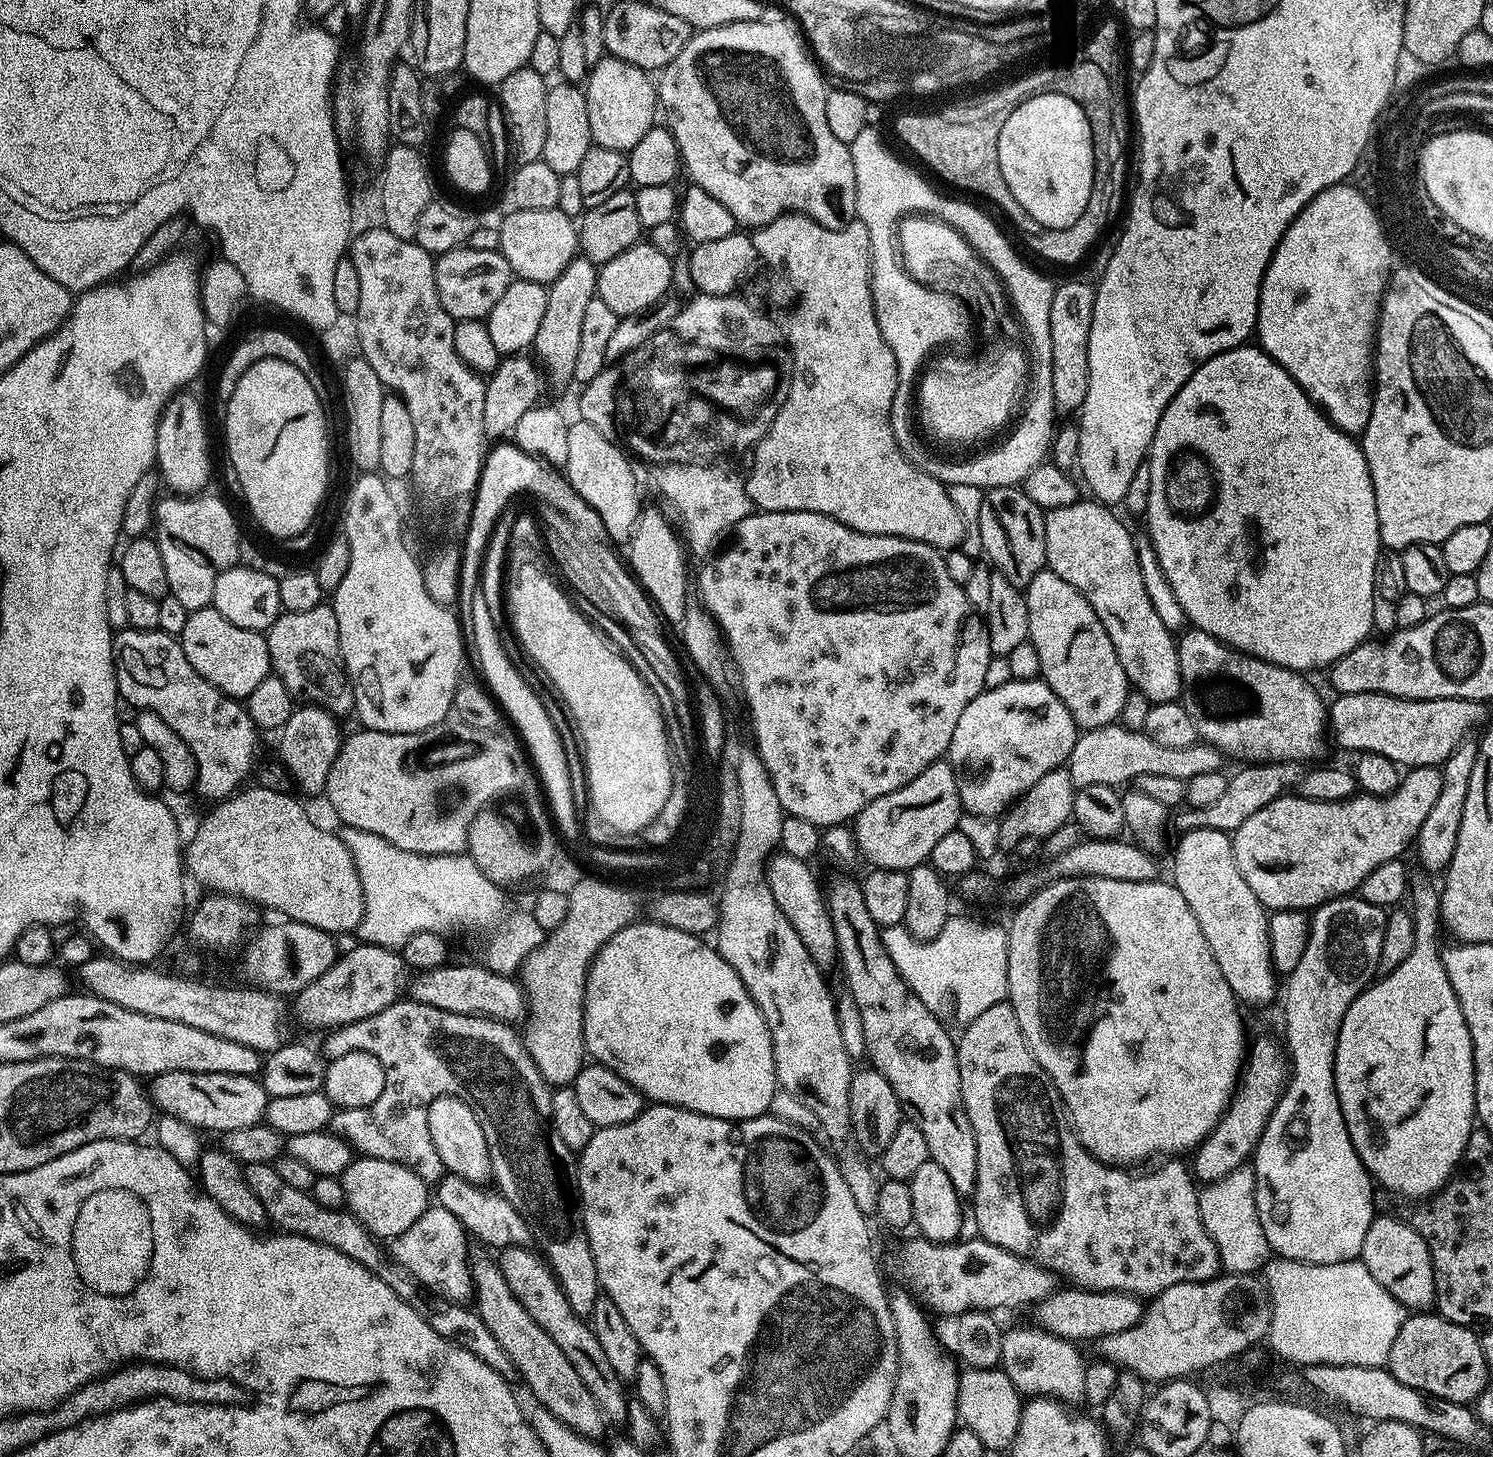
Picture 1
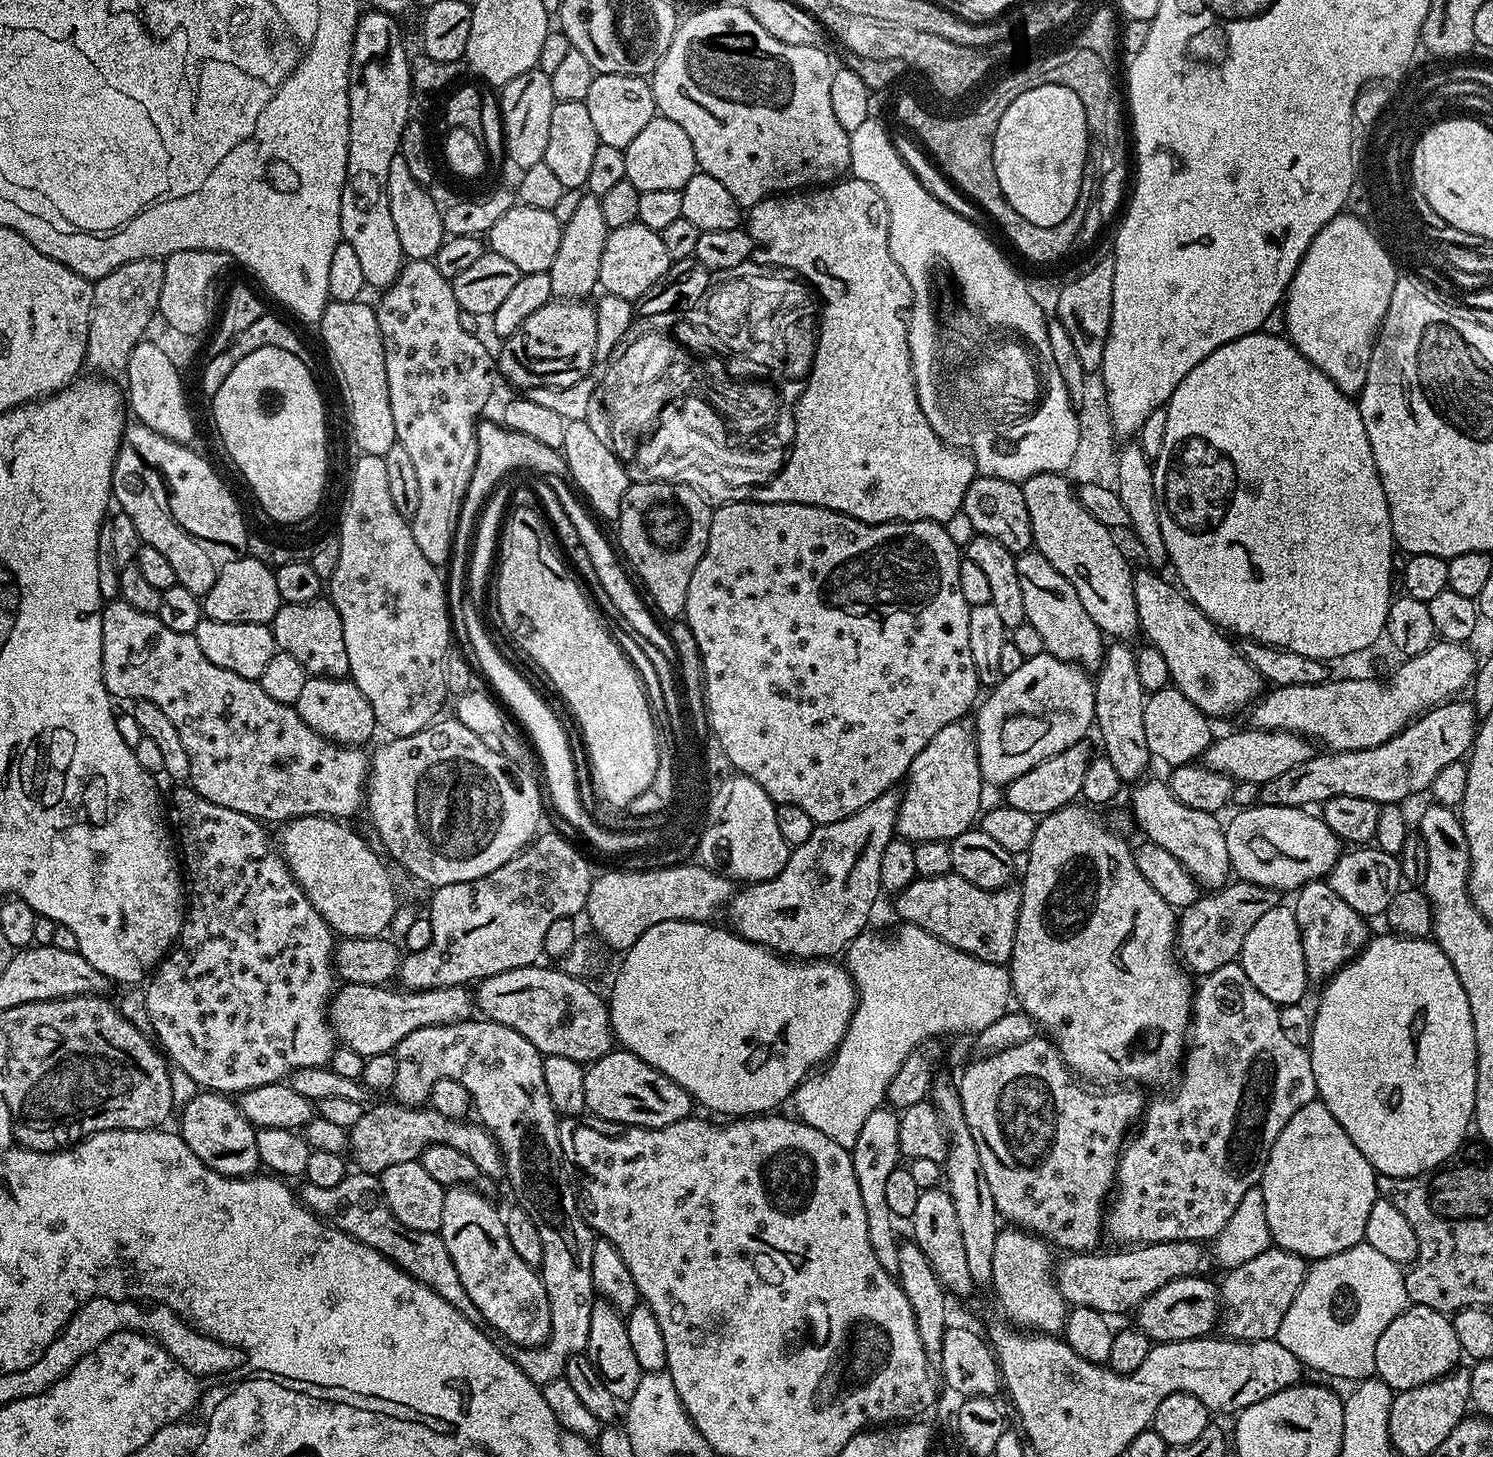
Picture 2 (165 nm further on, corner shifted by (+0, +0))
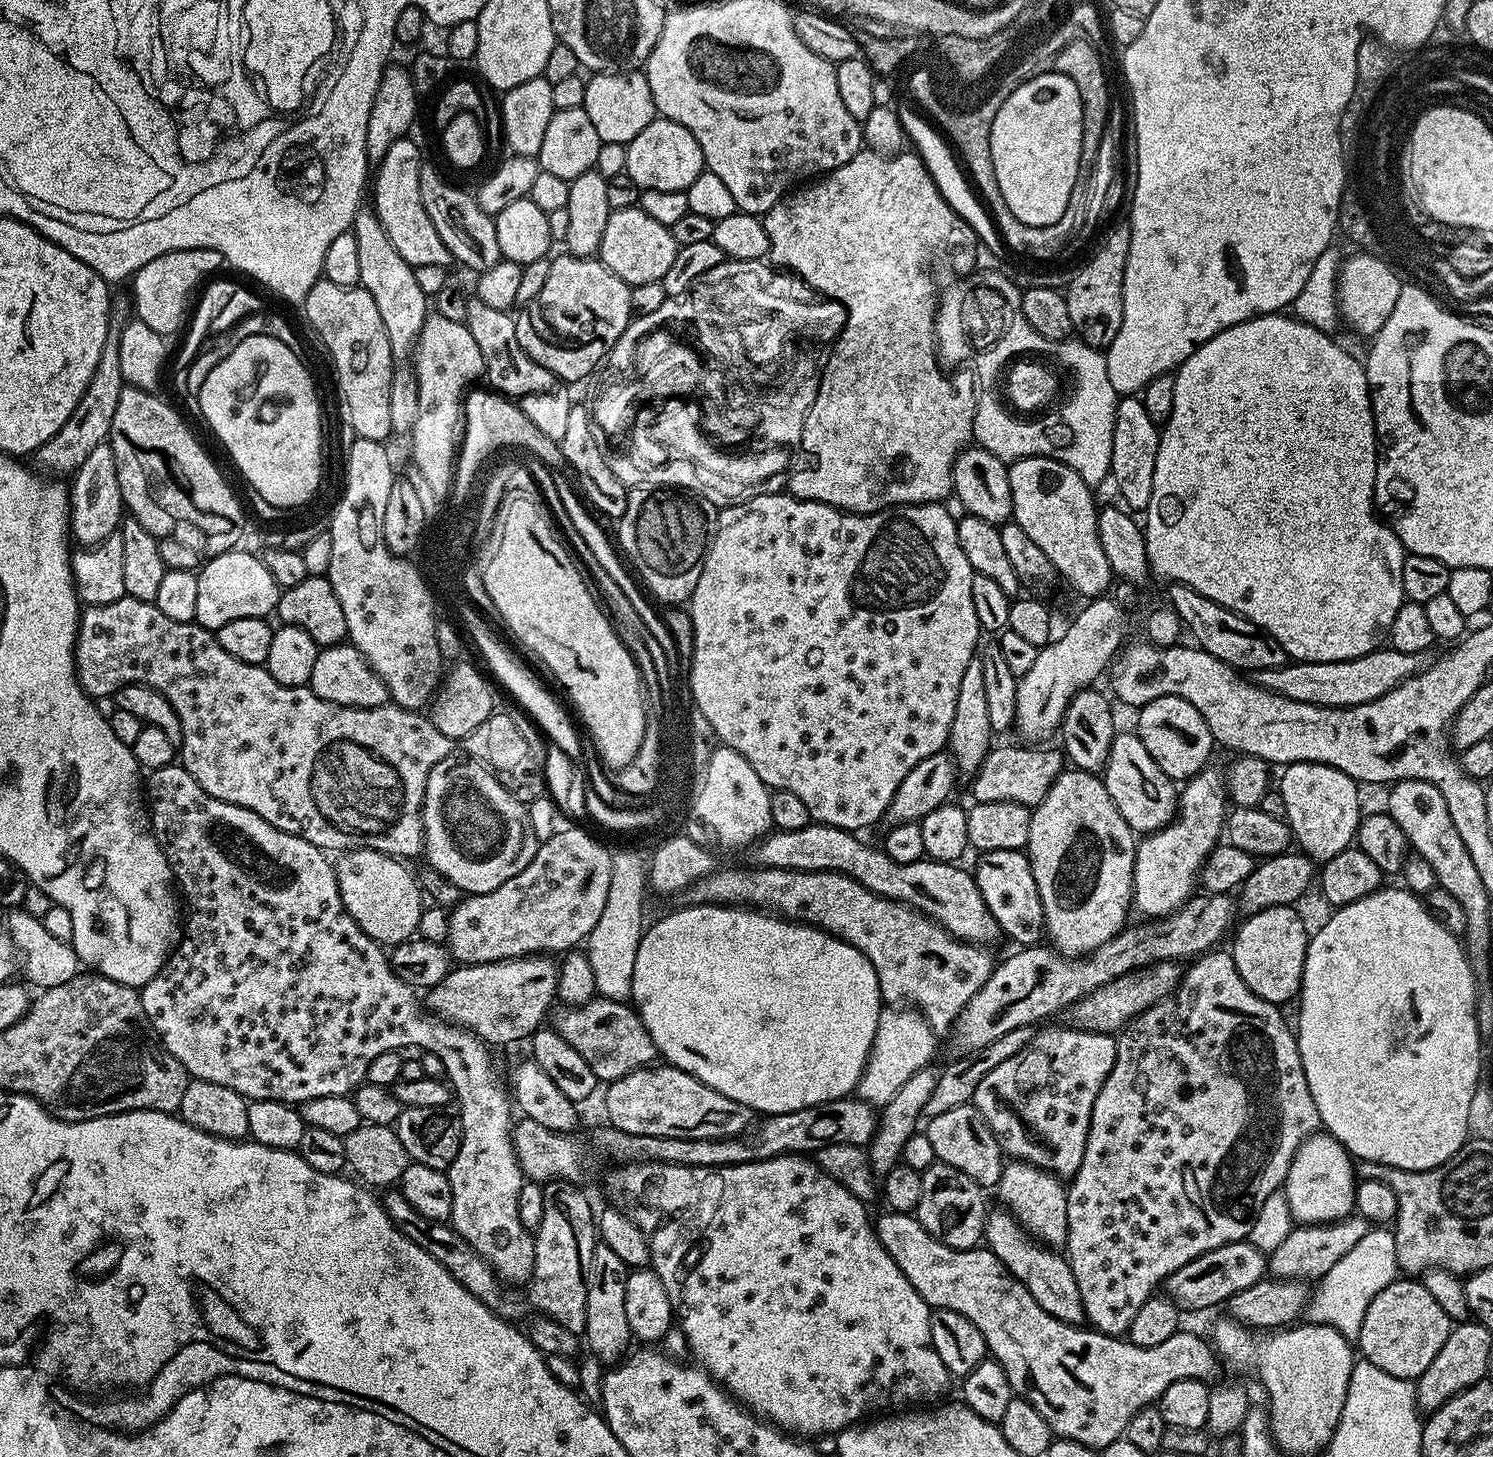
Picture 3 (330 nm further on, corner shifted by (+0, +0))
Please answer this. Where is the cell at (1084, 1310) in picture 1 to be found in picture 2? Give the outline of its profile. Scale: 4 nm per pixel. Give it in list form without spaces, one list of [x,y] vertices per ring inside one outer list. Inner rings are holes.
[[[1204,1274],[1174,1278],[1174,1282],[1166,1282],[1166,1286],[1154,1290],[1150,1298],[1135,1308],[1135,1327],[1141,1328],[1157,1344],[1186,1342],[1209,1335],[1217,1327],[1221,1311],[1217,1281],[1207,1280],[1208,1278]]]

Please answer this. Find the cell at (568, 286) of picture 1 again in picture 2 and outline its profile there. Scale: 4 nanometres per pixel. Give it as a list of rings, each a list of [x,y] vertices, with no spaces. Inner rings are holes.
[[[581,195],[570,222],[563,224],[560,229],[558,254],[554,254],[554,262],[547,270],[553,297],[561,300],[584,300],[592,291],[597,291],[600,282],[598,266],[602,266],[602,246],[606,246],[609,231],[606,218],[602,218],[600,197]]]

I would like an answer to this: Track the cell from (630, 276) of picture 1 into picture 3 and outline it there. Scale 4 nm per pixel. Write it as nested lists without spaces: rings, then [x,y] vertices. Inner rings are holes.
[[[637,206],[610,214],[602,234],[598,258],[630,286],[659,284],[666,270],[670,270],[670,265],[674,263],[677,247],[671,228],[662,226],[662,222],[650,218],[650,214]]]

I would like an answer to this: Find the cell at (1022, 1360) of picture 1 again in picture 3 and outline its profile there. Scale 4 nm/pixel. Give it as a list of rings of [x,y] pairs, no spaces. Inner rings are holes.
[[[1009,1159],[1000,1172],[1000,1181],[995,1186],[994,1195],[1004,1203],[1001,1205],[1012,1213],[1016,1223],[1029,1237],[1053,1250],[1063,1249],[1067,1245],[1068,1190],[1065,1181],[1056,1173],[1040,1168],[1037,1164],[1029,1164],[1025,1160]]]

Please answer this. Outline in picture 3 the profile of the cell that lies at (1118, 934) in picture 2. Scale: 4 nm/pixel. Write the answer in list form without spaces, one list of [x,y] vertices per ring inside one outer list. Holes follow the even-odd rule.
[[[1069,767],[1061,772],[1059,778],[1050,786],[1046,798],[1031,809],[1029,826],[1029,840],[1026,847],[1026,855],[1030,862],[1030,870],[1034,870],[1034,882],[1038,882],[1038,898],[1042,900],[1042,914],[1044,915],[1044,932],[1052,941],[1051,947],[1055,951],[1070,957],[1086,956],[1092,953],[1098,946],[1102,946],[1107,940],[1113,940],[1125,927],[1124,919],[1128,916],[1128,908],[1133,907],[1132,902],[1132,871],[1134,870],[1134,858],[1136,857],[1136,846],[1138,843],[1137,833],[1133,832],[1126,818],[1118,814],[1118,806],[1110,798],[1103,779],[1099,775],[1082,772],[1079,768]]]

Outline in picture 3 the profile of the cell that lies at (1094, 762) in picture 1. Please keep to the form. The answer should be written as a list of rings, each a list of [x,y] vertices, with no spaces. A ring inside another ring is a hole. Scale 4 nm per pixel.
[[[1008,744],[1005,748],[993,747],[980,764],[980,769],[971,777],[972,780],[972,800],[975,803],[1010,802],[1020,803],[1022,806],[1033,809],[1037,804],[1046,798],[1050,786],[1057,780],[1061,772],[1066,768],[1066,757],[1059,747],[1056,748],[1036,748],[1040,746],[1028,746],[1032,748],[1015,748]]]

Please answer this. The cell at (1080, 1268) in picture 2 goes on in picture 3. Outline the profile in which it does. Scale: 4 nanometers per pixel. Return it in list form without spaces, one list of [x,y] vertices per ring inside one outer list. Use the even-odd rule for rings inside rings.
[[[1239,1240],[1226,1246],[1218,1246],[1218,1250],[1210,1250],[1174,1270],[1162,1284],[1173,1304],[1181,1309],[1212,1308],[1215,1304],[1225,1305],[1238,1290],[1246,1290],[1259,1280],[1265,1279],[1268,1262],[1265,1253],[1259,1252],[1247,1240]]]

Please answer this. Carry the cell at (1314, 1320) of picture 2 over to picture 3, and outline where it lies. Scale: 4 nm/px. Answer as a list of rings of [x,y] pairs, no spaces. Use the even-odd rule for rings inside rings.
[[[1384,1226],[1369,1227],[1366,1238],[1361,1238],[1324,1276],[1320,1277],[1311,1293],[1306,1316],[1311,1323],[1325,1324],[1349,1338],[1359,1337],[1366,1306],[1374,1302],[1374,1294],[1386,1290],[1398,1276],[1396,1233]]]

